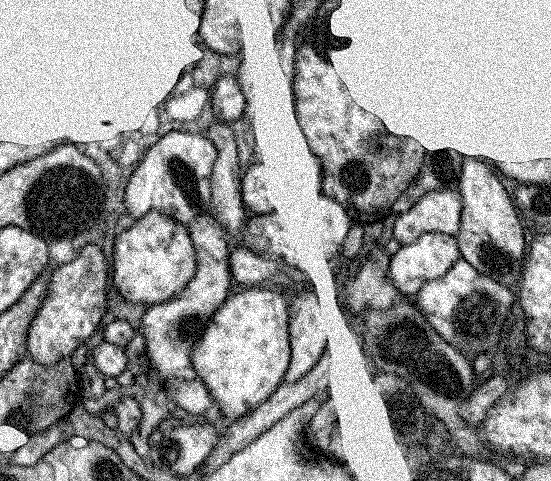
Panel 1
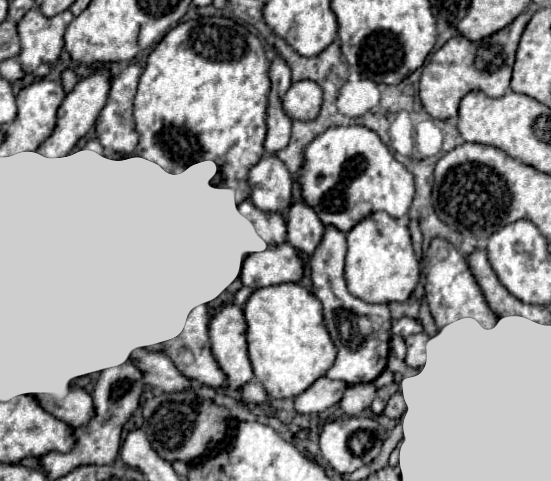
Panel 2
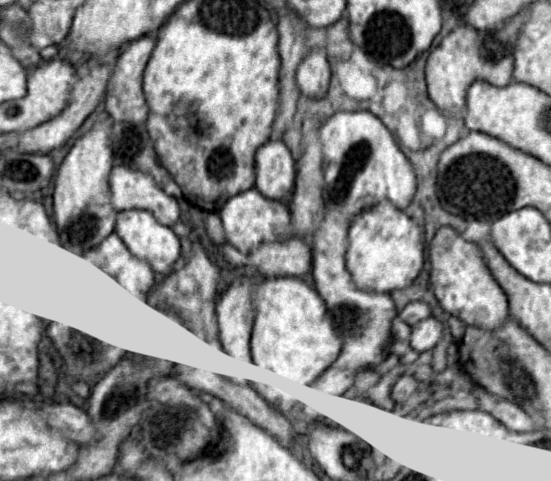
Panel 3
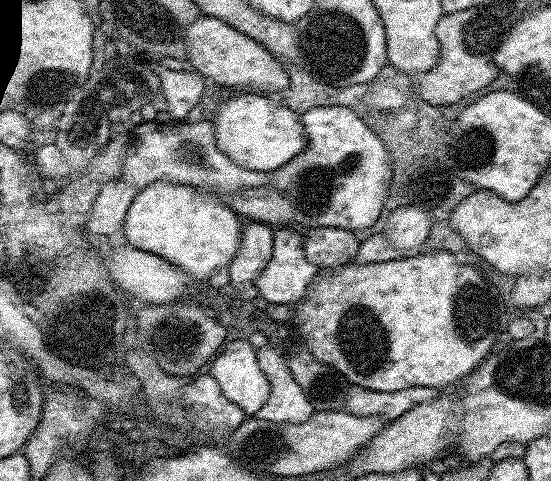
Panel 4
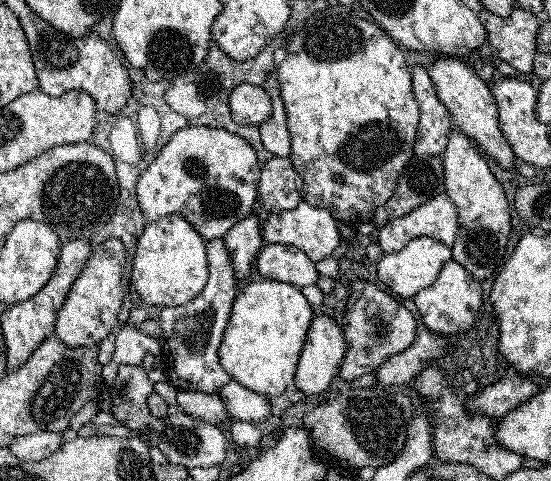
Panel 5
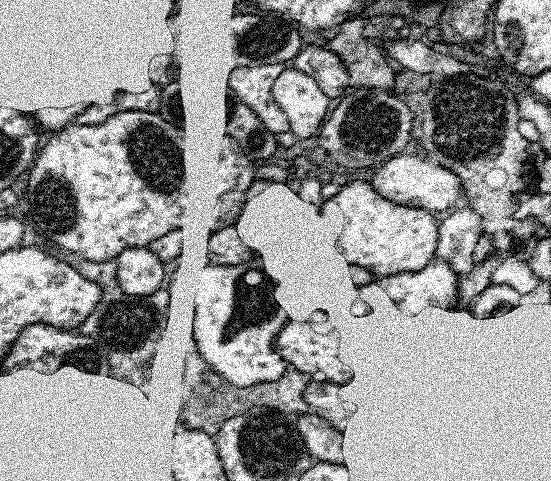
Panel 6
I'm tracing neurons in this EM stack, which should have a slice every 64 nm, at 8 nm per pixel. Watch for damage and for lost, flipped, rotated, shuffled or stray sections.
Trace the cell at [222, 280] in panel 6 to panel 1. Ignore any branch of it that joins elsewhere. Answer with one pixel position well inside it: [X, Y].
[175, 176]

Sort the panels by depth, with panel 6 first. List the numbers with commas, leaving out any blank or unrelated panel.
6, 4, 5, 2, 3, 1

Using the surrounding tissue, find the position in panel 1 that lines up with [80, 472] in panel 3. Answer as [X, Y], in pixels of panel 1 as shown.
[483, 450]

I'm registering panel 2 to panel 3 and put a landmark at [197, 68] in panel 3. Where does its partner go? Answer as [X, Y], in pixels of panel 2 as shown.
[187, 95]

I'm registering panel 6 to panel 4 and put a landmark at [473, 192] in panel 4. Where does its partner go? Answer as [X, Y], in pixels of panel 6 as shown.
[77, 324]

